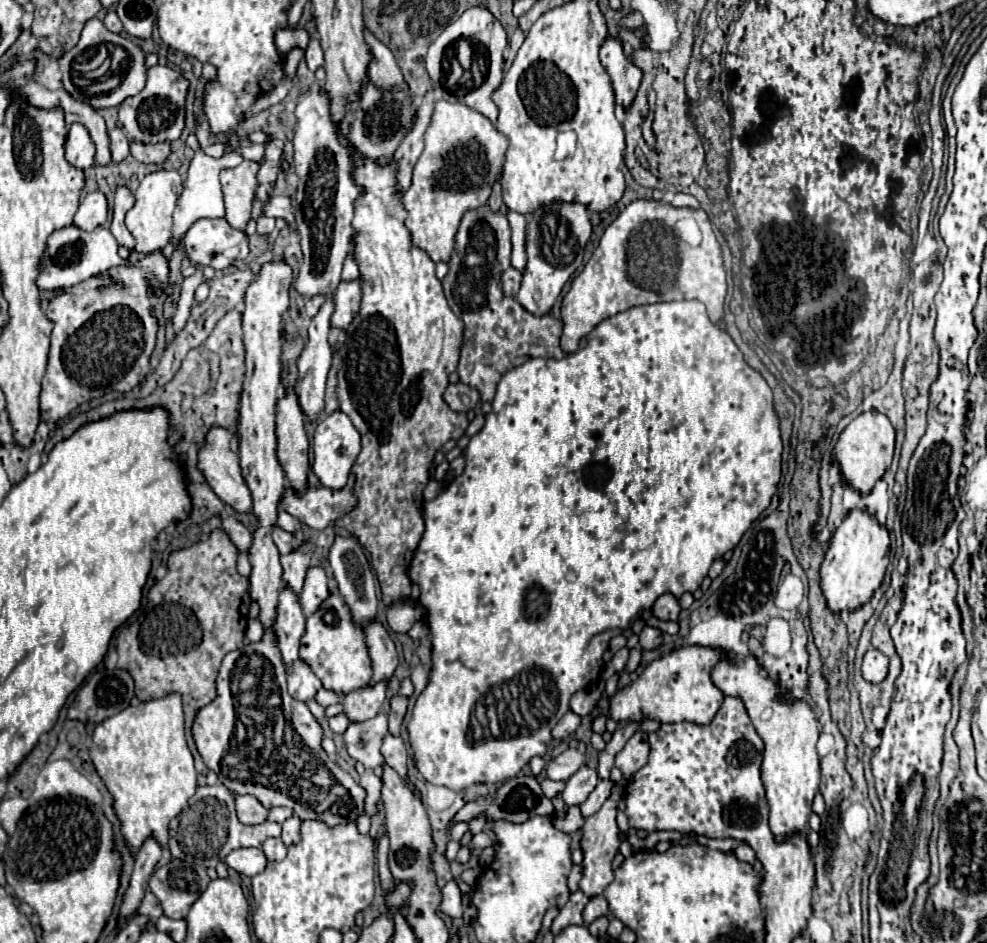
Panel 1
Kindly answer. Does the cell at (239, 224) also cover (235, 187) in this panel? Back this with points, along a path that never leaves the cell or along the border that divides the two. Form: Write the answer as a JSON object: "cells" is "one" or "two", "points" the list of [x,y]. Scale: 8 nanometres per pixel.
{"cells":"one","points":[[238,206]]}

